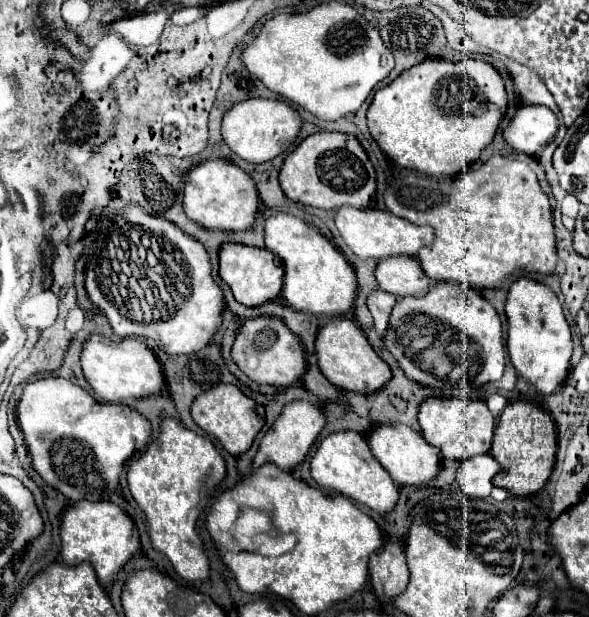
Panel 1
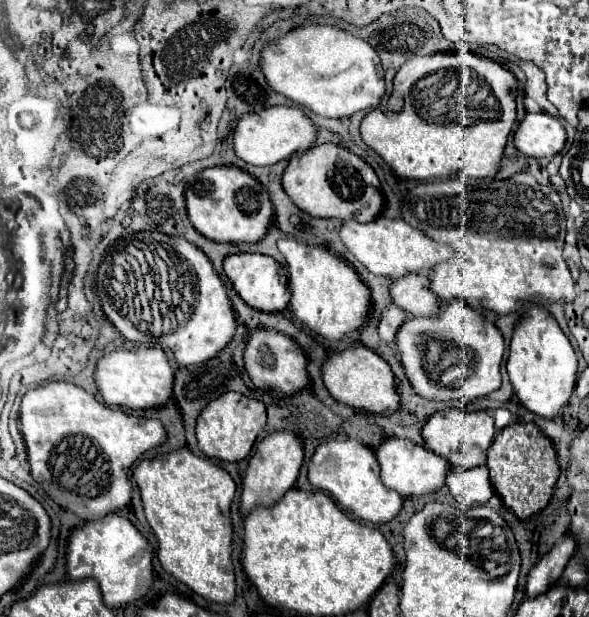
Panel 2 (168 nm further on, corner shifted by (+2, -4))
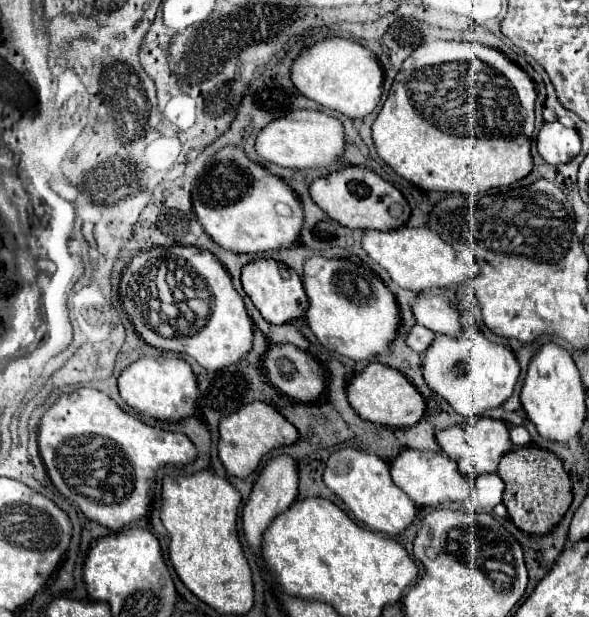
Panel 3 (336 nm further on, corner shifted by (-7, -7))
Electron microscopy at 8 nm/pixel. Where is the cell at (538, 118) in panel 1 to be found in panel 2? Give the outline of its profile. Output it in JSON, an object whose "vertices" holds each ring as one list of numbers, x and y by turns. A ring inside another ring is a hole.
{"vertices":[[546,112,526,114,518,124,514,144,518,152,526,156,554,156,566,144,566,130,554,116]]}

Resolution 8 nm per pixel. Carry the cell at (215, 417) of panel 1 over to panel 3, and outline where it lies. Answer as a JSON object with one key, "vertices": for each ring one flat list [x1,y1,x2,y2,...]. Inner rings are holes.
{"vertices":[[261,401,249,403,237,413,231,413,229,417,225,417,219,425,219,433,221,433,219,459,223,461,227,473,239,479,249,477,259,467,263,455,267,455,269,451,285,447,285,445,293,445,299,441,299,431,283,415,279,415,273,407]]}

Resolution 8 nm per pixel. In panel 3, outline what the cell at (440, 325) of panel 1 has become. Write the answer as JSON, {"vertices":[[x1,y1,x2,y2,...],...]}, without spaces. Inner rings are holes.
{"vertices":[[463,329,459,337,437,335,423,355,423,377,461,417,477,417,487,409,501,407,515,391,519,363,511,349,485,339,475,329]]}

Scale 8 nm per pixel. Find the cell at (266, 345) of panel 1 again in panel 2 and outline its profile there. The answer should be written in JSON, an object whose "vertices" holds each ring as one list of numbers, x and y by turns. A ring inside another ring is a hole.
{"vertices":[[258,328,246,342,244,348,244,368,254,382,256,388,266,390,280,390,284,394,296,394,308,384,308,372,306,372,306,356,300,350,300,346,286,334,280,334,276,330]]}

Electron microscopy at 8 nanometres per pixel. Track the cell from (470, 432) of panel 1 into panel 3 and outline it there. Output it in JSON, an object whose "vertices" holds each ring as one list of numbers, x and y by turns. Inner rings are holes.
{"vertices":[[479,417,465,427,455,425,455,427,441,429,441,431,437,431,437,443,439,443,441,451,457,463,459,471,473,479,479,475,485,475,485,473,495,473,501,455,505,455,509,449,513,449,513,443,509,439,509,427,503,421,489,419,489,417]]}

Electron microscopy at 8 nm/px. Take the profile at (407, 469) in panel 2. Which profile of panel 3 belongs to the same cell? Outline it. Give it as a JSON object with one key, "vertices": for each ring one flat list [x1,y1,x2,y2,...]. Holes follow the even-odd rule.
{"vertices":[[403,449,391,463,391,477,399,489,407,493,419,507,437,507,441,503,463,503,473,491,473,479,459,473,457,463,445,453]]}

